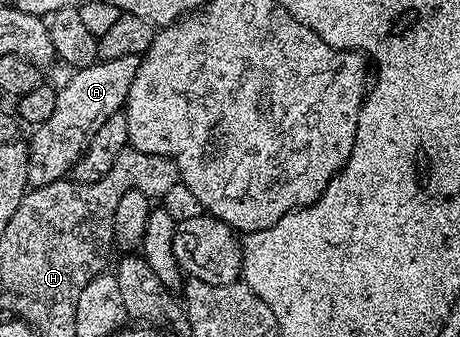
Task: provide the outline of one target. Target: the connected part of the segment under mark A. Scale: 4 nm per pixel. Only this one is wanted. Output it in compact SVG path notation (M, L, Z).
M131 51L107 56L95 61L93 65L75 69L69 74L71 77L67 79L66 86L57 90L58 98L52 115L28 137L28 179L31 186L56 183L73 170L92 134L125 106L139 64L139 54Z

